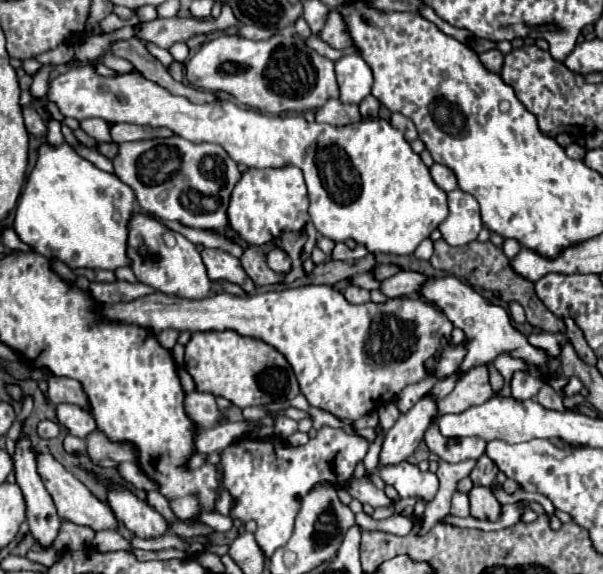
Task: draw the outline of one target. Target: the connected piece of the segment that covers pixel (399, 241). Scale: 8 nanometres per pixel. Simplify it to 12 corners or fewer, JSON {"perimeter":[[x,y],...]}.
{"perimeter":[[136,69],[52,80],[64,116],[302,170],[314,228],[412,254],[448,216],[388,120],[194,104]]}

